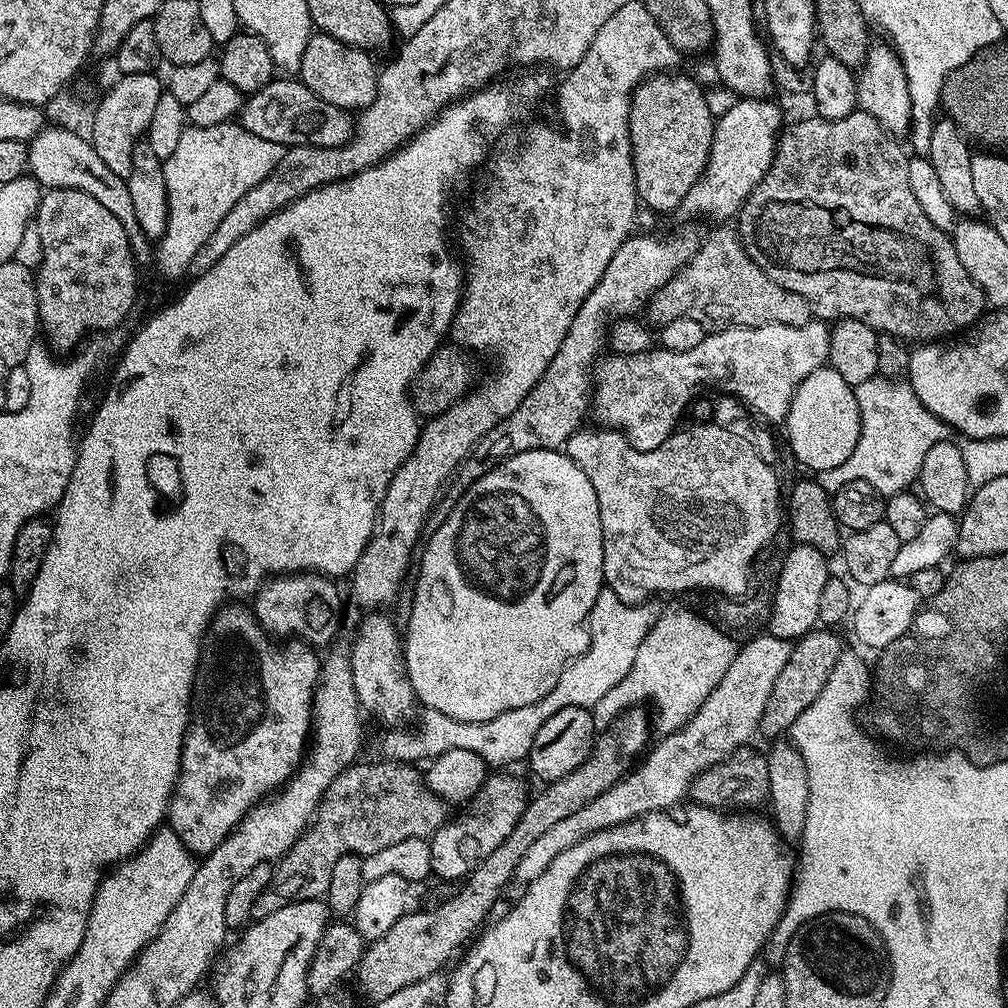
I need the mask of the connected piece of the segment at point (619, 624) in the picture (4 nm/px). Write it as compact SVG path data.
M601 588L588 615L588 648L564 667L550 694L546 694L538 702L530 702L530 706L506 710L506 714L498 714L498 718L490 718L486 722L462 722L446 714L438 714L438 710L433 708L424 708L419 713L416 732L392 730L387 733L383 755L397 762L417 762L416 760L424 759L427 761L441 756L446 750L457 748L472 750L489 766L523 761L534 742L534 734L542 730L542 722L546 722L546 718L558 714L558 710L566 710L566 706L592 709L598 698L602 698L606 690L610 690L610 686L618 686L618 682L622 682L622 678L630 674L630 666L634 666L634 657L638 655L638 646L642 646L642 638L650 634L657 615L658 608L652 602L627 604L625 600L618 598L618 594L614 594L612 588Z

